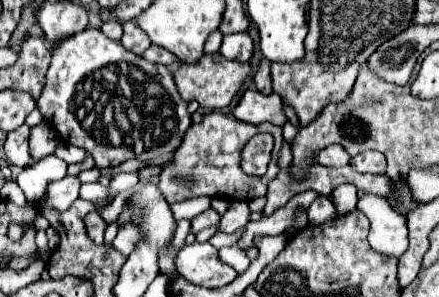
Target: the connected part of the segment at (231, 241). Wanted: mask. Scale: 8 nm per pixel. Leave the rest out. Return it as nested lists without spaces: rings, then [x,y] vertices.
[[[240,228],[232,234],[222,233],[222,231],[218,231],[218,233],[214,235],[214,243],[216,243],[214,247],[216,247],[216,249],[220,249],[220,247],[230,247],[236,245],[243,232],[244,228]]]

